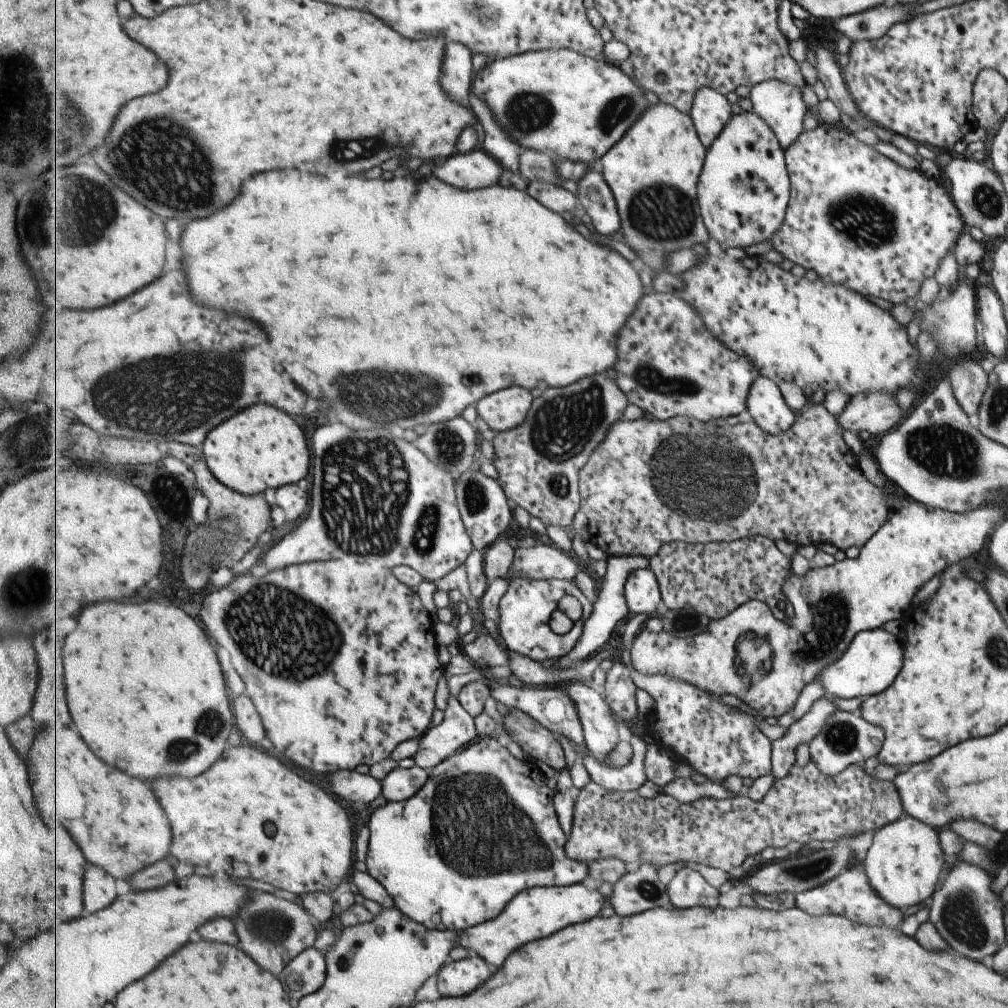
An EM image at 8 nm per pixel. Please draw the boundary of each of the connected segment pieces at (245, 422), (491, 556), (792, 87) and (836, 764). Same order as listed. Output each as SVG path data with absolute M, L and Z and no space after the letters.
M255 404L241 410L235 418L221 424L217 430L209 432L209 440L202 445L209 468L225 486L245 495L261 495L269 488L277 490L287 484L307 478L311 470L309 444L301 426L285 410L270 404Z
M505 540L493 543L483 552L483 570L487 578L487 585L509 574L515 562L516 549Z
M781 80L763 81L750 90L749 98L753 109L769 122L785 151L792 147L793 143L796 143L797 139L805 132L803 122L805 122L805 116L808 116L810 112L810 106L806 101L807 91L808 88L801 84L785 84Z
M837 710L823 724L810 742L810 760L825 776L839 775L852 764L861 765L864 760L872 759L881 748L884 734L877 725L869 724L859 713Z

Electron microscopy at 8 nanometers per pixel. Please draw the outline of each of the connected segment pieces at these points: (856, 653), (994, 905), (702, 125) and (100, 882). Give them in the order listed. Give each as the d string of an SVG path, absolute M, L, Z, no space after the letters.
M881 627L861 631L852 639L848 650L839 660L821 670L815 682L821 682L821 688L825 690L824 696L829 698L851 699L876 695L889 688L889 684L895 680L901 670L901 660L903 660L903 648L899 635L893 636Z
M957 860L942 873L937 888L928 900L928 921L935 927L937 934L947 942L951 950L971 960L981 960L987 954L995 954L1005 944L1003 906L1006 904L1001 901L1000 893L996 894L990 889L993 879L993 872L985 872L985 868L977 868L977 864Z
M700 88L693 102L691 116L701 140L711 148L711 144L716 142L725 126L731 122L733 106L717 89Z
M88 864L84 880L84 901L86 913L96 913L111 906L119 892L117 892L116 877L109 874L105 868Z

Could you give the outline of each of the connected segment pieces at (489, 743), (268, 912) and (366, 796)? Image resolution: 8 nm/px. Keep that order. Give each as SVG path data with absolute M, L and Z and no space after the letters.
M499 734L484 736L433 767L430 770L429 782L415 796L409 800L387 802L385 806L371 812L368 822L371 830L365 860L367 871L383 884L401 912L429 930L459 932L495 920L520 892L533 887L571 886L583 882L589 876L589 865L573 860L566 852L567 836L561 828L553 798L555 789L547 786L545 774L539 770L534 760L526 758L519 760L511 756L511 752L505 747L505 740Z
M253 890L251 902L245 904L245 908L239 912L239 918L233 920L233 922L237 925L237 932L239 932L241 938L241 949L253 957L253 960L256 960L261 968L272 972L276 977L279 977L285 967L293 959L296 959L301 952L307 950L307 948L315 947L318 938L317 932L319 932L317 921L304 906L301 907L291 900L274 896L273 893L261 892L261 894L257 894L257 890Z
M345 770L333 773L333 790L343 800L357 804L371 804L381 796L383 784L371 774L361 774L357 770Z

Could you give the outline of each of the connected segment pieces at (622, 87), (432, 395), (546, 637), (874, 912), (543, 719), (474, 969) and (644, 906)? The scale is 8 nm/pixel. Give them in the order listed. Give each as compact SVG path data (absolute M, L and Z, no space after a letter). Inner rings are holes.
M571 49L561 50L540 50L539 52L528 52L527 54L520 54L517 56L510 56L504 59L494 59L489 62L483 70L479 70L472 78L470 94L479 96L481 100L487 101L487 106L491 108L491 112L495 114L495 120L499 122L499 126L515 140L521 144L521 148L526 150L537 150L537 152L548 153L555 158L562 158L563 160L572 160L573 162L584 162L585 164L598 164L609 151L623 139L628 130L645 114L645 110L649 108L647 96L642 84L636 80L634 75L627 76L619 65L611 64L605 58L593 58L590 56L583 56L580 52L575 52Z
M269 172L265 176L253 176L253 180L245 182L245 196L241 194L235 204L215 216L191 222L181 236L181 242L185 242L180 244L180 249L185 252L185 268L195 300L259 320L267 328L273 348L279 350L279 362L285 364L285 370L293 380L297 380L311 398L331 400L333 410L341 420L349 420L349 424L353 424L353 420L357 420L357 424L361 424L361 420L373 420L373 424L385 424L385 428L397 428L397 424L401 424L405 432L419 424L447 423L495 390L513 384L521 384L529 390L565 388L581 378L615 368L619 360L619 340L615 334L623 330L629 316L640 306L646 287L636 264L621 256L615 248L587 240L563 220L561 213L555 214L545 208L527 191L500 184L481 190L459 190L435 176L423 182L423 212L421 182L415 182L410 176L390 180L367 180L363 174L331 180L317 174L305 176L305 172Z
M521 575L509 582L509 590L502 598L498 629L509 652L528 656L535 662L555 660L567 656L580 643L585 623L593 614L594 607L595 604L579 590L577 582L573 580L533 580ZM565 595L574 596L580 601L583 613L567 634L558 635L549 628L549 622L551 622L551 613L557 610L559 600Z
M851 864L839 875L808 890L796 894L797 906L805 908L805 912L813 912L813 916L817 914L841 914L849 920L857 920L859 924L871 924L871 926L889 926L895 928L904 919L903 915L907 912L901 911L899 908L893 908L889 904L885 904L885 900L881 900L881 896L877 896L877 892L868 884L868 876L861 868L861 865Z
M490 679L488 681L488 687L491 689L491 694L495 700L503 703L509 709L519 708L523 710L525 714L533 716L537 722L544 725L545 728L551 730L556 734L560 733L567 737L575 744L575 751L581 760L583 756L592 755L591 750L587 748L584 736L584 728L580 719L580 713L577 710L577 704L573 702L573 698L569 696L568 692L565 692L563 686L557 687L544 687L544 688L529 688L527 686L513 686L513 684L507 684L499 682L498 679Z
M474 954L469 958L454 961L440 969L437 974L437 988L443 996L467 996L491 980L493 970L489 964Z
M643 863L636 871L627 873L613 885L613 892L609 900L615 914L630 917L652 908L673 908L667 888L668 884L661 882L659 878L658 867L654 864Z

